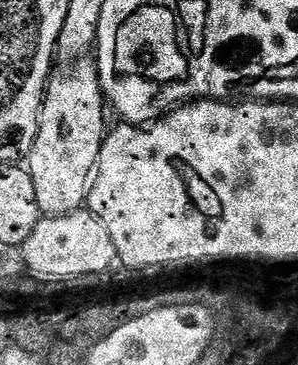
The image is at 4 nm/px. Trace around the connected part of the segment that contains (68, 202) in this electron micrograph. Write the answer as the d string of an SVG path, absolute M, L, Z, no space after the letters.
M79 61L58 70L46 83L36 141L28 156L28 170L36 189L38 210L46 217L83 210L108 130L108 107L98 80L97 66L90 61Z

